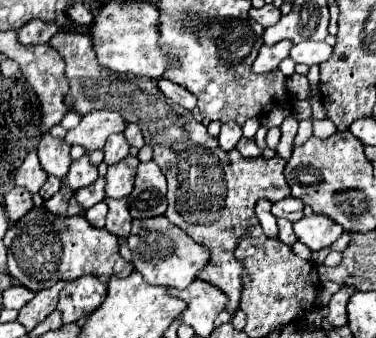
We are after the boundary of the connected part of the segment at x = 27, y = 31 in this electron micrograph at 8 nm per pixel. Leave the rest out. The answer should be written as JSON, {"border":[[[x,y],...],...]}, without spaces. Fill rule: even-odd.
{"border":[[[30,21],[30,25],[24,25],[22,29],[18,29],[18,39],[22,41],[22,45],[34,45],[34,43],[48,43],[50,37],[56,33],[58,29],[52,27],[50,23],[42,23],[42,21]]]}

